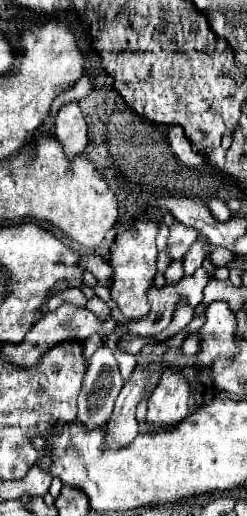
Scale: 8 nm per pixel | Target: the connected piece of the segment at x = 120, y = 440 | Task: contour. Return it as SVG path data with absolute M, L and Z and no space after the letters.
M161 363L153 365L149 369L137 367L133 371L131 379L125 383L123 391L119 393L119 397L115 401L113 415L107 423L105 447L109 447L109 449L127 447L139 433L139 423L135 419L135 407L145 393L145 377L153 375L153 373L161 373Z

